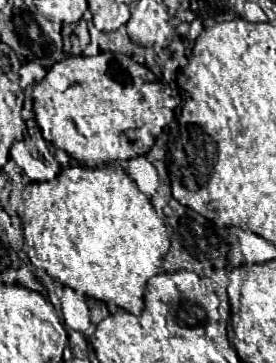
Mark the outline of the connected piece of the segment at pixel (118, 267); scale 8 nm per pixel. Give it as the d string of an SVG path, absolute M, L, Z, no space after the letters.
M70 165L52 181L30 183L22 193L22 201L26 255L36 269L44 271L60 285L74 289L82 297L114 303L132 315L142 313L146 283L156 275L164 255L170 251L170 237L162 215L156 213L152 201L120 167L90 169Z

